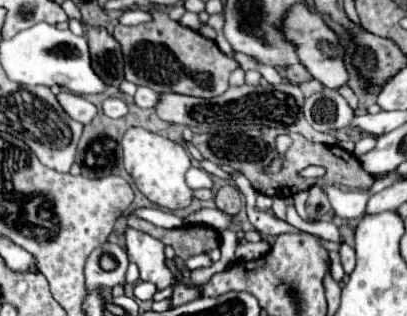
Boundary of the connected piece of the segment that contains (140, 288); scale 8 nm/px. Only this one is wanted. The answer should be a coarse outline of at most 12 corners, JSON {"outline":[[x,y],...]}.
{"outline":[[152,282],[134,286],[136,300],[152,300],[156,286]]}

